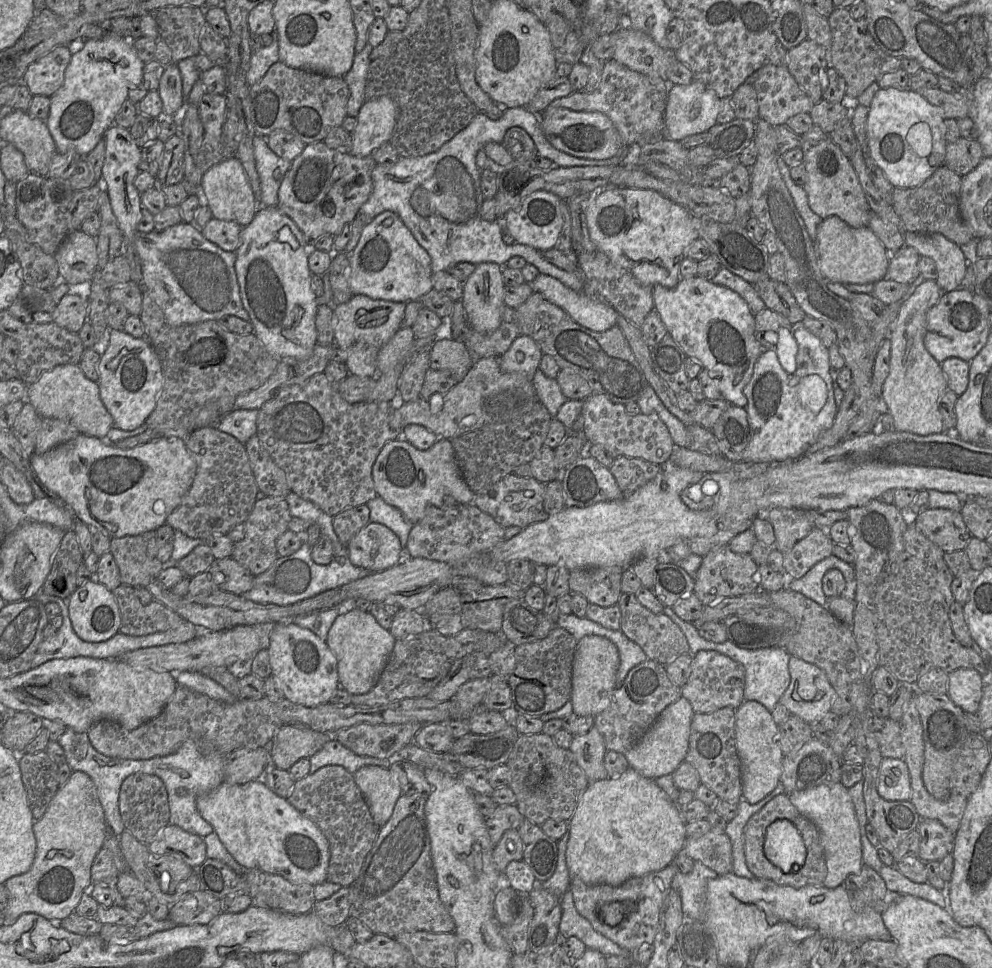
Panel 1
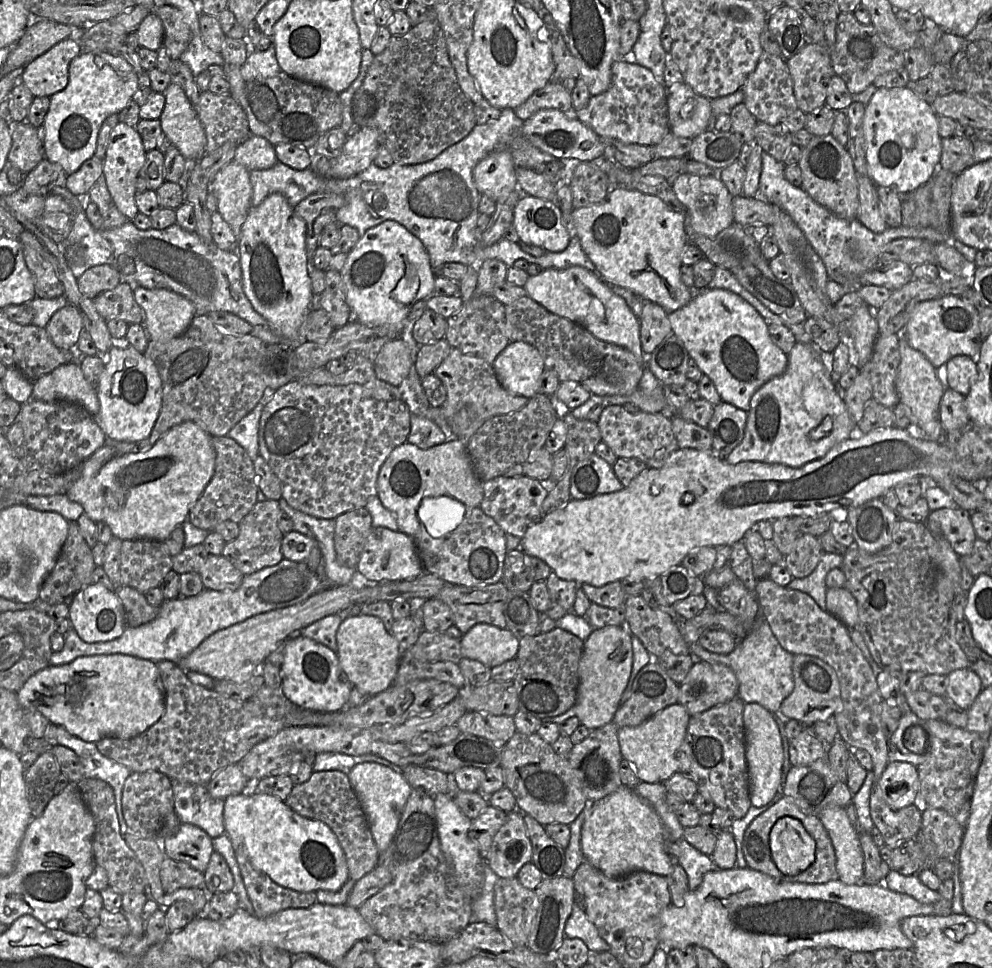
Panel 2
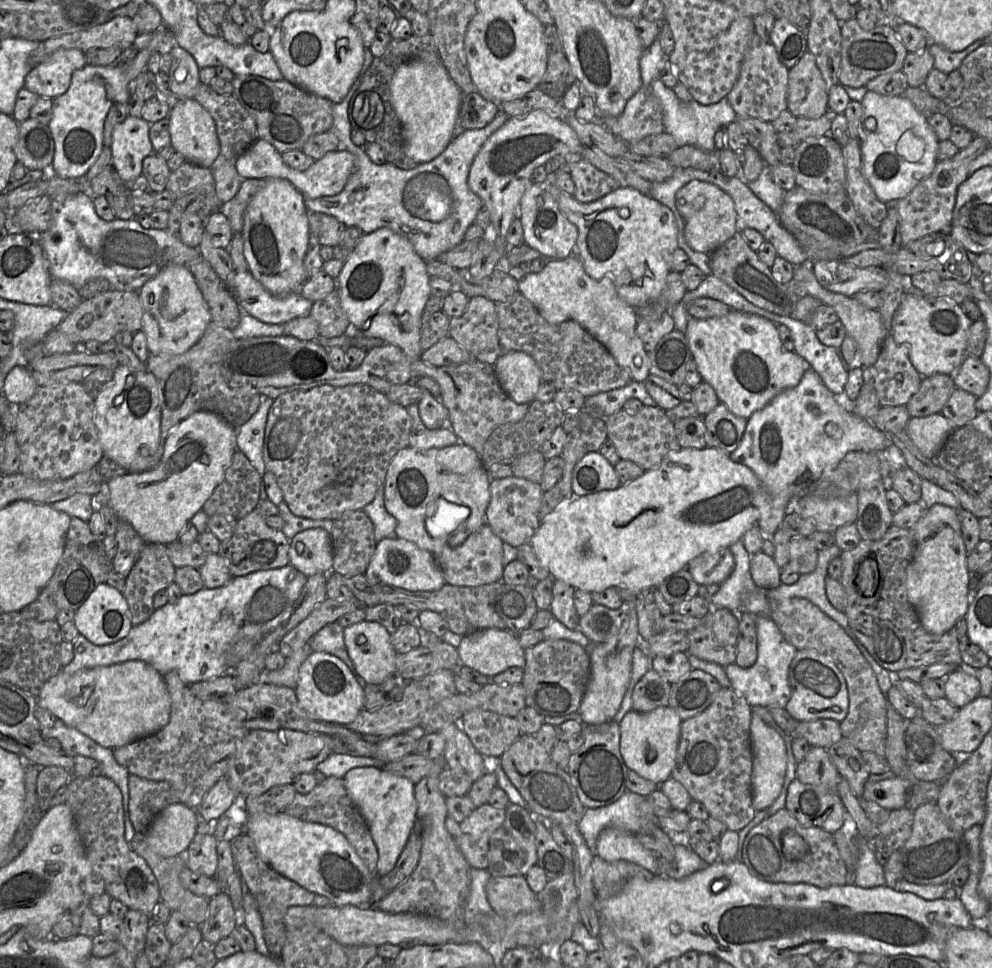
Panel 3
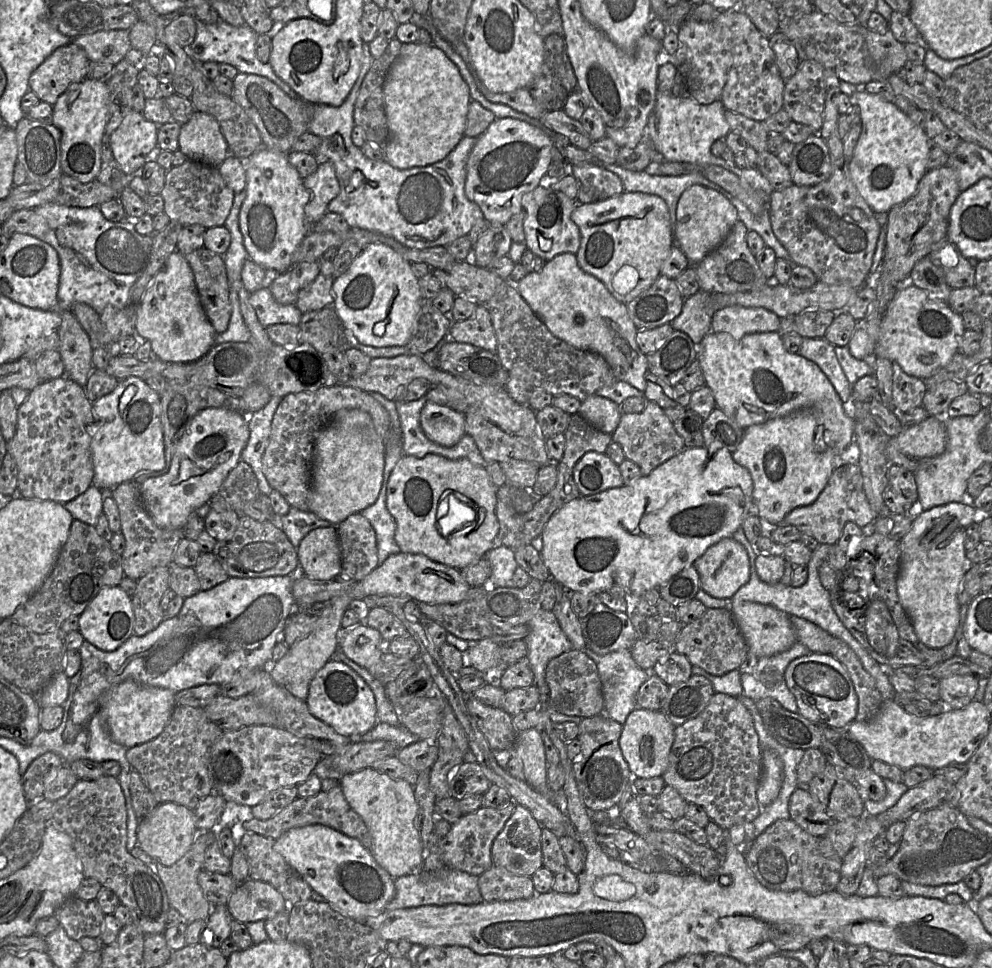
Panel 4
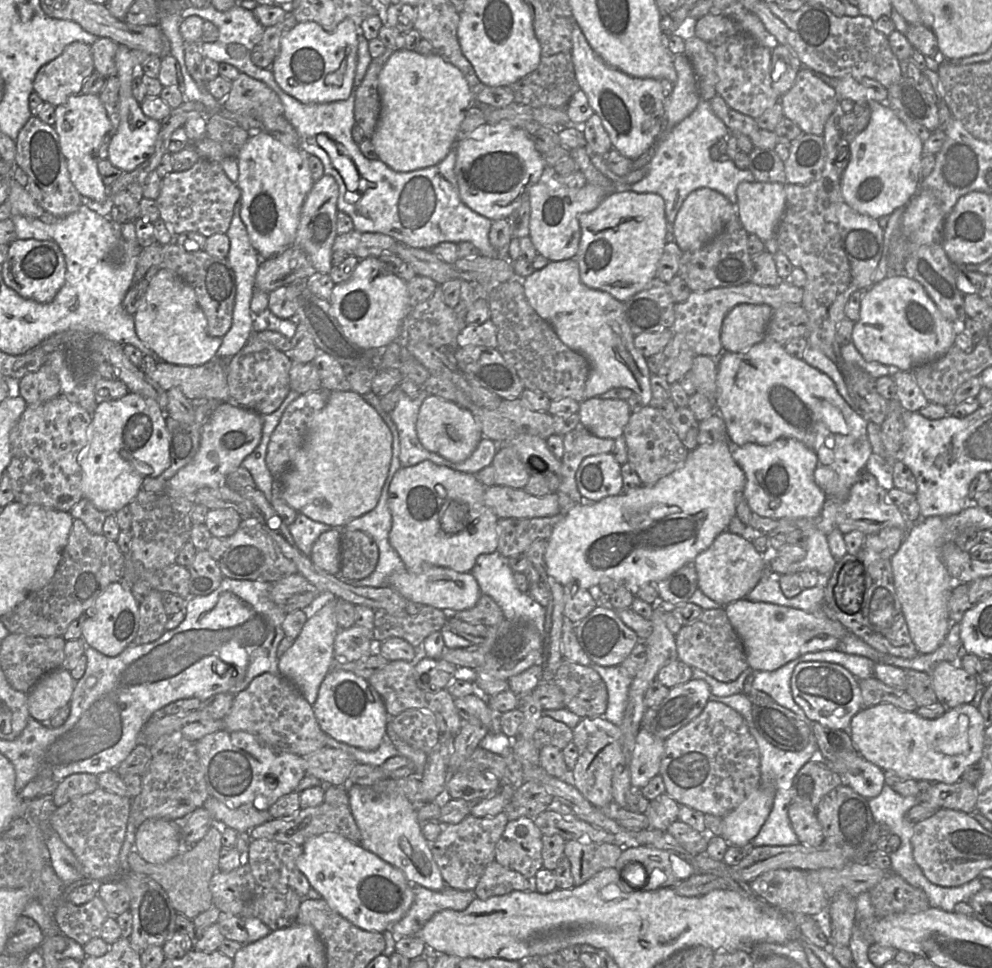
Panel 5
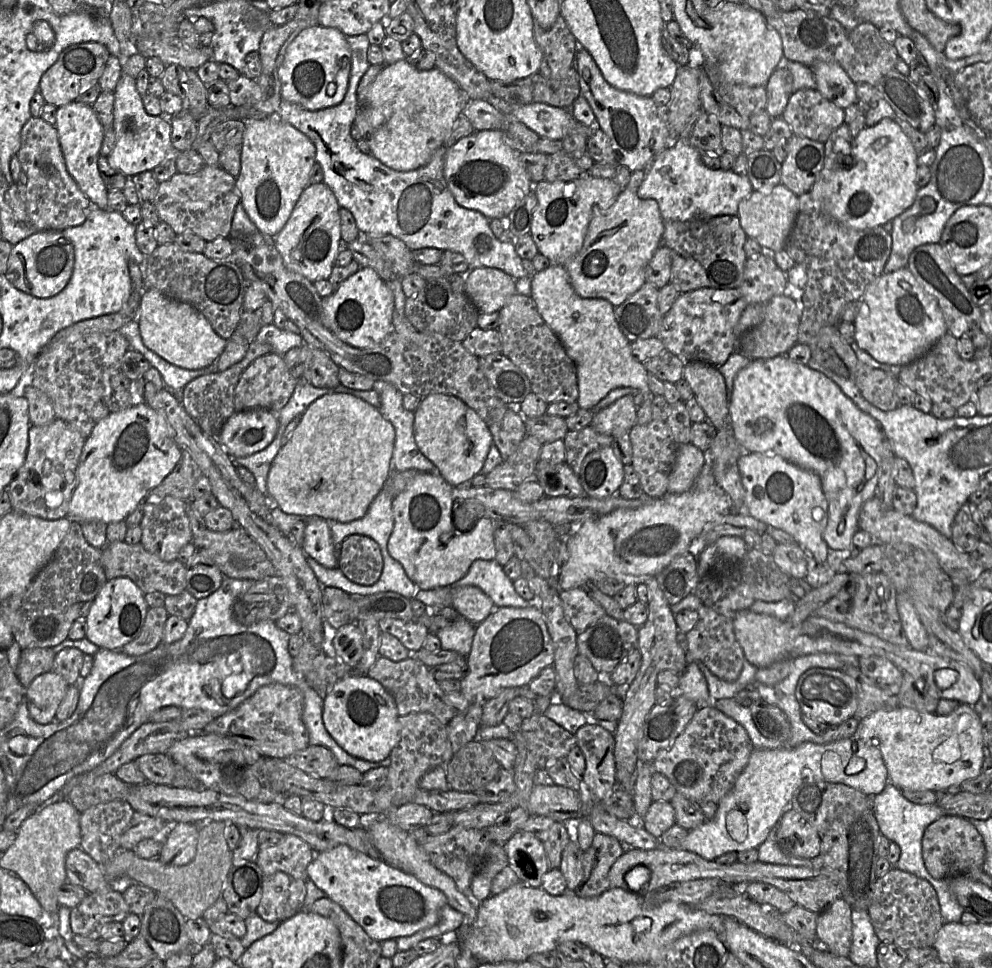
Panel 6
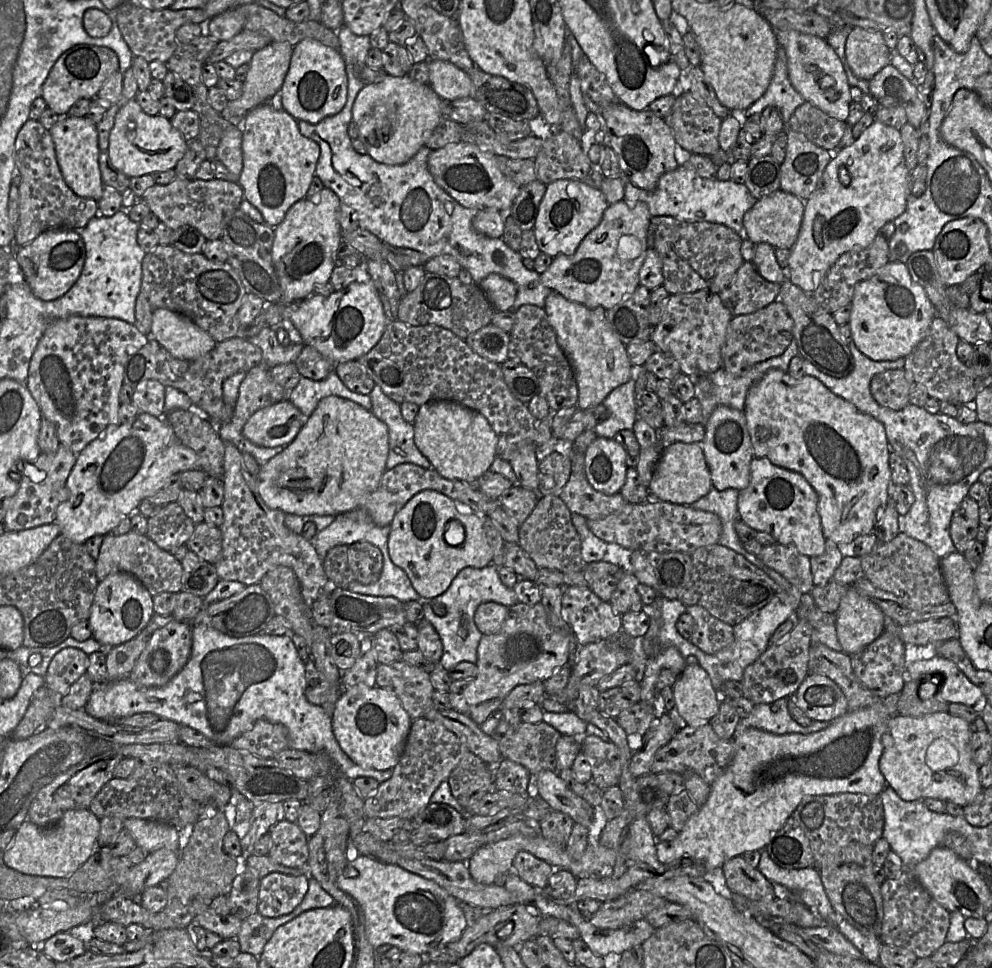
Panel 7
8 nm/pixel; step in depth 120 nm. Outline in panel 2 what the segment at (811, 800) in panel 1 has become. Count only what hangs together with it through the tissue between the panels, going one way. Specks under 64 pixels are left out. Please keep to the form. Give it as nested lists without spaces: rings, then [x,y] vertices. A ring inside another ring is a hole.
[[[843,807],[825,808],[819,819],[827,830],[836,855],[836,869],[841,882],[853,885],[863,878],[864,859],[860,837]]]

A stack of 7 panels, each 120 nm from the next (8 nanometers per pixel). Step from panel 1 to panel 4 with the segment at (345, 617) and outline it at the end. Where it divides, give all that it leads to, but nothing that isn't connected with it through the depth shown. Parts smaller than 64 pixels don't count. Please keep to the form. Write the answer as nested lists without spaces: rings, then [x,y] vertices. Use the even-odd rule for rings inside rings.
[[[360,623],[340,634],[339,650],[359,666],[369,669],[383,655],[383,642],[376,629]]]

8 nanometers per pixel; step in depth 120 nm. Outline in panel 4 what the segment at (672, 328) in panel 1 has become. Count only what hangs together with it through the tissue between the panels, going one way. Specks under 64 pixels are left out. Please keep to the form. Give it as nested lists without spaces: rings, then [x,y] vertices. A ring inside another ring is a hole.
[[[711,331],[701,345],[703,352],[697,360],[716,407],[743,429],[808,410],[824,427],[824,442],[835,456],[841,456],[854,440],[855,421],[846,415],[843,401],[828,377],[814,362],[787,351],[777,331],[747,334],[740,339]]]

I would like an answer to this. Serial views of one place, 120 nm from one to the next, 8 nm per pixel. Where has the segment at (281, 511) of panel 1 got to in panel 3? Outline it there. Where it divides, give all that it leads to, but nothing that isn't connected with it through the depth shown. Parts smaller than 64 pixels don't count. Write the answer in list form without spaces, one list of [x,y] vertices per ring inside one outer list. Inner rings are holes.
[[[255,508],[237,520],[233,535],[220,543],[218,554],[226,560],[232,577],[239,577],[256,571],[290,565],[289,548],[290,540],[282,530],[269,527],[259,509]]]

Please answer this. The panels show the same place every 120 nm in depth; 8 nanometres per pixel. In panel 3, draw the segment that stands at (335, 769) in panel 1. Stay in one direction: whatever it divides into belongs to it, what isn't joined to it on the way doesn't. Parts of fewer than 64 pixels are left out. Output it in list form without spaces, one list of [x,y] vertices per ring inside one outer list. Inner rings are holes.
[[[329,776],[321,783],[318,783],[308,794],[300,794],[297,792],[292,803],[288,805],[283,812],[303,821],[330,826],[342,833],[354,848],[360,859],[367,866],[373,878],[378,877],[377,847],[365,819],[348,795],[344,784],[344,778]]]

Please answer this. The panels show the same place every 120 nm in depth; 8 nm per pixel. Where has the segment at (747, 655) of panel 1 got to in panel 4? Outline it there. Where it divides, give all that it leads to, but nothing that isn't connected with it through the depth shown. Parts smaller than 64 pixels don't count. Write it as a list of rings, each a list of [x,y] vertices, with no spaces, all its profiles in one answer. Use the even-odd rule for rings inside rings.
[[[796,642],[784,652],[759,658],[753,673],[741,673],[743,695],[752,700],[770,697],[777,700],[788,711],[798,712],[796,699],[786,684],[785,671],[794,659],[810,653],[806,646]]]

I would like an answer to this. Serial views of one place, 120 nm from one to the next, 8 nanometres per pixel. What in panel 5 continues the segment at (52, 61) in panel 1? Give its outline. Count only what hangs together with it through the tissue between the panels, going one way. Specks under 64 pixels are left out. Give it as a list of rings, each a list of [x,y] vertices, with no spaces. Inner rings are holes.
[[[73,42],[63,52],[43,65],[33,80],[33,91],[43,102],[56,107],[64,103],[70,96],[81,93],[84,81],[95,71],[91,45]]]

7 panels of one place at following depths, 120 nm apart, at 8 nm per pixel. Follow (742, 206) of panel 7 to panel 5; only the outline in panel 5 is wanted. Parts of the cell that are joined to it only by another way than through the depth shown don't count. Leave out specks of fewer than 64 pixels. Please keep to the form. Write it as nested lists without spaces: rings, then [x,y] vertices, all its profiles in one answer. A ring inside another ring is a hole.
[[[700,100],[695,110],[683,121],[677,124],[667,134],[661,135],[657,141],[655,155],[649,162],[649,171],[646,176],[633,184],[621,183],[621,177],[613,173],[606,165],[605,157],[597,154],[590,154],[591,163],[608,179],[614,182],[615,191],[634,191],[636,193],[655,193],[660,195],[665,202],[665,217],[666,217],[666,242],[675,242],[674,237],[674,221],[677,213],[681,208],[686,197],[694,190],[699,188],[710,188],[725,196],[733,205],[737,203],[736,189],[741,182],[755,182],[755,178],[751,171],[738,169],[733,161],[714,161],[711,159],[710,148],[717,144],[719,140],[727,138],[730,135],[730,130],[712,111],[710,102]]]

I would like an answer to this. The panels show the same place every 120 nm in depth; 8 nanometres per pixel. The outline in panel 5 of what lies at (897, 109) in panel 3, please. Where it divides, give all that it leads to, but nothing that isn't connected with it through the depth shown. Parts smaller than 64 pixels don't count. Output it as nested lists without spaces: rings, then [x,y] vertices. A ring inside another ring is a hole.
[[[850,76],[839,78],[834,90],[839,101],[850,99],[866,105],[871,113],[867,127],[849,145],[850,161],[841,178],[844,200],[856,212],[874,219],[889,216],[898,207],[906,206],[920,189],[924,142],[908,130],[887,104],[869,98],[868,90]]]

